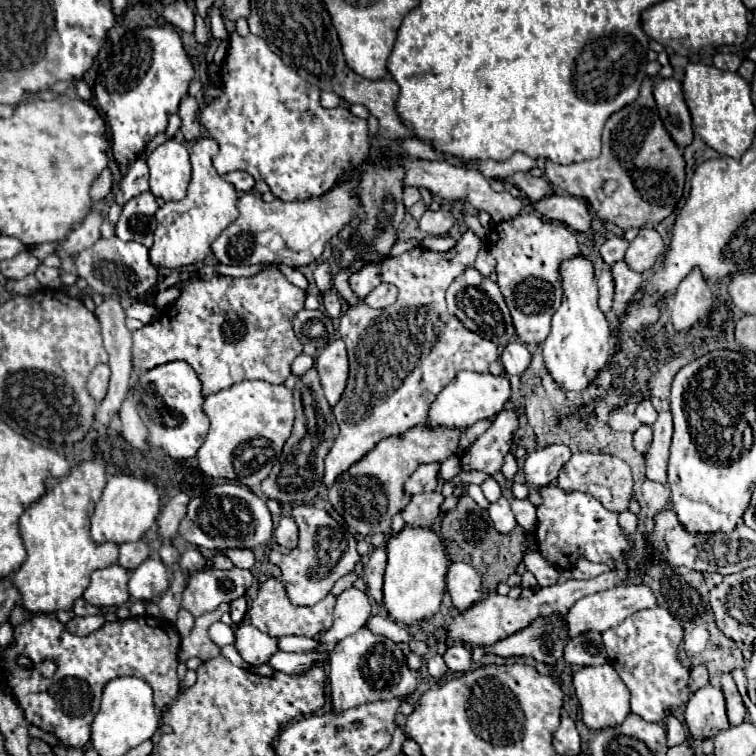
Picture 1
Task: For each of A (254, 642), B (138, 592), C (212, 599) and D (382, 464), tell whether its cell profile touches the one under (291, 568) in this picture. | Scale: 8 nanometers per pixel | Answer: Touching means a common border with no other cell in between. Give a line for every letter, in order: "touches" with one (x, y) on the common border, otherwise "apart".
A: apart
B: apart
C: apart
D: touches (350, 531)

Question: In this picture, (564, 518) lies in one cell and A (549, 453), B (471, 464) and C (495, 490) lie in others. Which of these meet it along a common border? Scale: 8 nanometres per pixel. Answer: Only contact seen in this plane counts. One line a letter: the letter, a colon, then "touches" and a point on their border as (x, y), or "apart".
A: touches (546, 485)
B: apart
C: apart

